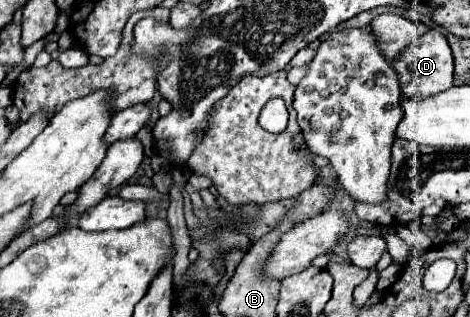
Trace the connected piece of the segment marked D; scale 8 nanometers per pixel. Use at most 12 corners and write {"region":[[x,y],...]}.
{"region":[[429,29],[393,61],[403,97],[453,85],[451,47]]}

